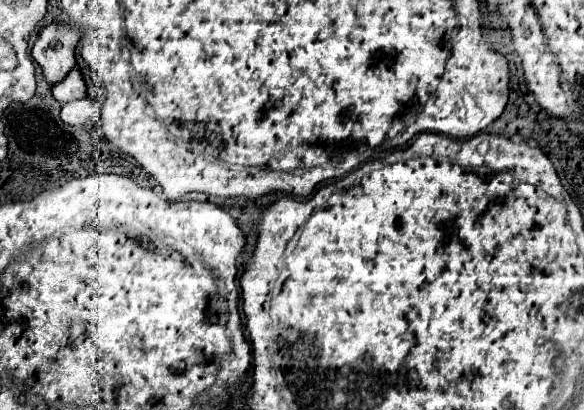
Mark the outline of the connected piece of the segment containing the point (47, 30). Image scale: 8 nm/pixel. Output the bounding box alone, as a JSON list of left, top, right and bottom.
[32,21,80,85]

